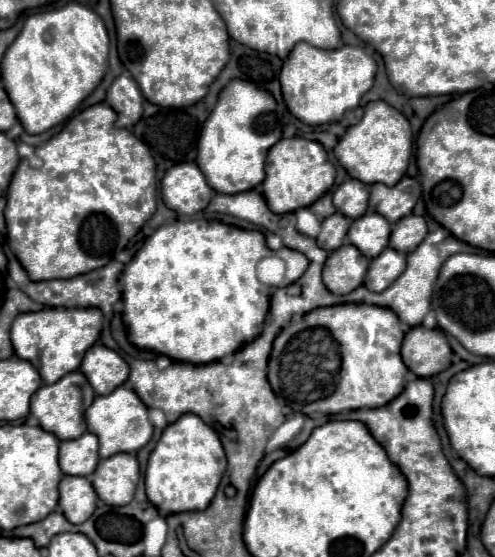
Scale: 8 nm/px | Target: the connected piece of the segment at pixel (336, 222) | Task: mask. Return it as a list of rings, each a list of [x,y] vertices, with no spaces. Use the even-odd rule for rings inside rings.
[[[340,212],[328,216],[324,222],[322,222],[322,230],[316,238],[318,246],[326,252],[332,252],[336,248],[342,246],[344,238],[346,238],[346,232],[348,232],[348,226],[350,226],[350,220],[346,216],[342,216]]]

